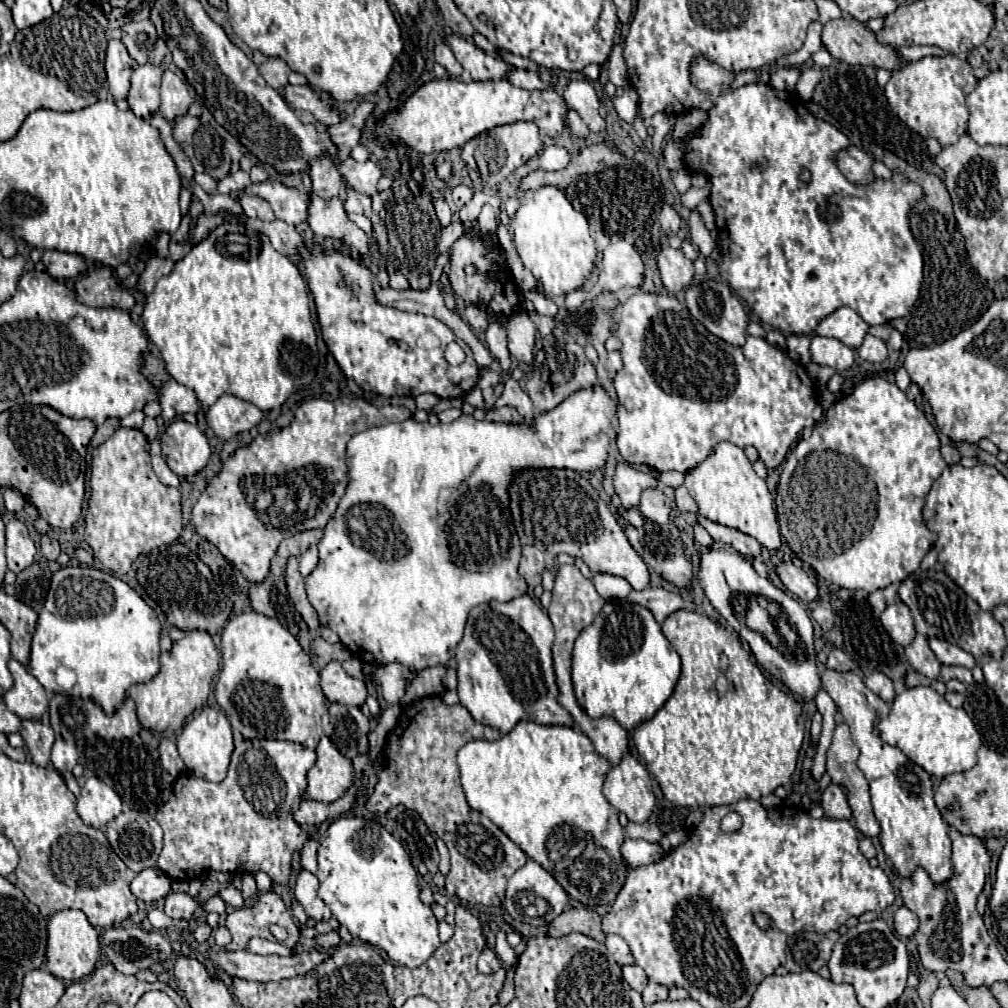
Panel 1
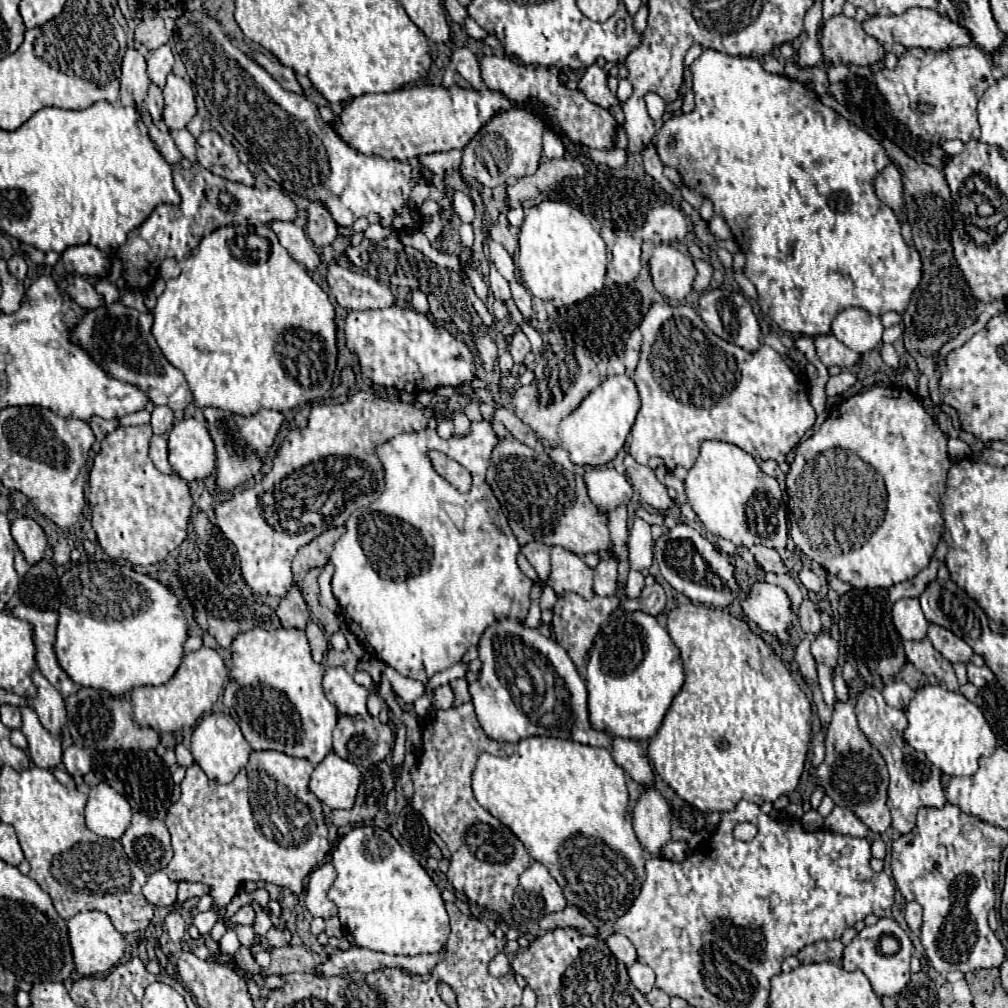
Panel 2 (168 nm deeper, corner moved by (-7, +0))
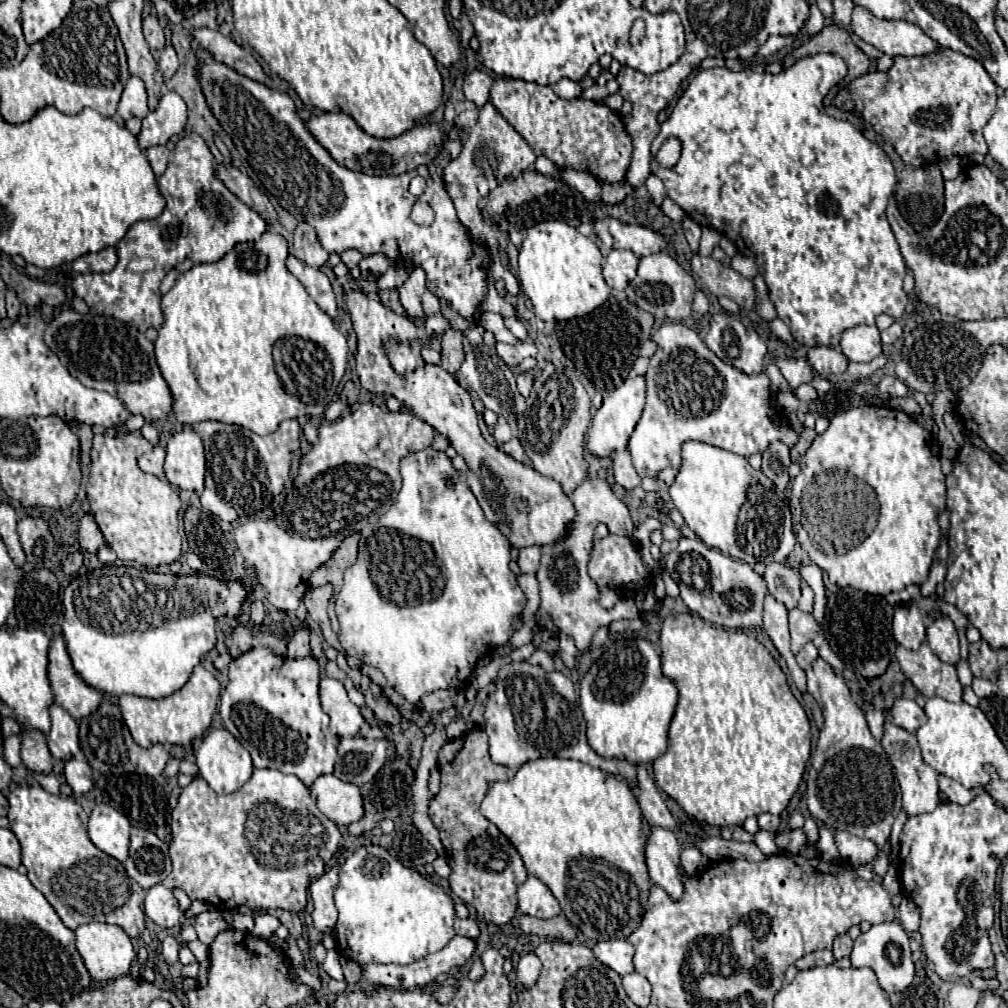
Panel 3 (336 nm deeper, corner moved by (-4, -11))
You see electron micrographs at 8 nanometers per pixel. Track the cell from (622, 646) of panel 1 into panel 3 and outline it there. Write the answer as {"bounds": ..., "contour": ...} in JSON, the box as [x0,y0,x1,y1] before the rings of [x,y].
{"bounds":[579,636,677,764],"contour":[[[617,636],[579,684],[579,704],[587,722],[589,746],[601,758],[653,764],[669,748],[669,724],[677,706],[677,688],[663,676],[655,646],[643,638]]]}

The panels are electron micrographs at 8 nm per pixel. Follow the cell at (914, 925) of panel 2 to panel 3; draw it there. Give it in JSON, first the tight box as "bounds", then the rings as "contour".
{"bounds":[899,898,919,932],"contour":[[[903,898],[899,906],[899,922],[907,932],[913,932],[919,928],[919,908],[909,900]]]}

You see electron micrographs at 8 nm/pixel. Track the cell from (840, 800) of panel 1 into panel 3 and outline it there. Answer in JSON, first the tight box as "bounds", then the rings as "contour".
{"bounds":[835,832,879,864],"contour":[[[837,832],[835,834],[835,842],[837,842],[837,848],[839,848],[839,854],[841,854],[841,860],[845,864],[869,864],[875,860],[879,848],[875,842],[871,840],[863,840],[863,838],[857,838],[849,832]]]}

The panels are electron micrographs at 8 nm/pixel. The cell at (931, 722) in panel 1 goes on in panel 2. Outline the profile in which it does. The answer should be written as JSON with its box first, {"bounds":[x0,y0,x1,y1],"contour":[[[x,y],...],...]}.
{"bounds":[904,685,996,777],"contour":[[[924,685],[916,691],[914,699],[906,709],[908,727],[904,729],[904,741],[922,751],[930,763],[934,763],[948,777],[968,777],[978,769],[978,759],[992,755],[996,747],[996,737],[986,723],[982,711],[962,697],[940,685]]]}

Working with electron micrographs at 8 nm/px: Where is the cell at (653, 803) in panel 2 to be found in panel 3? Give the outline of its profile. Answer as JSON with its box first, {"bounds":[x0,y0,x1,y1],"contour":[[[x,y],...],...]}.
{"bounds":[645,828,687,900],"contour":[[[651,828],[651,836],[645,848],[649,876],[651,882],[663,888],[671,900],[681,900],[685,890],[687,874],[679,864],[679,854],[681,846],[673,832],[665,828]]]}

